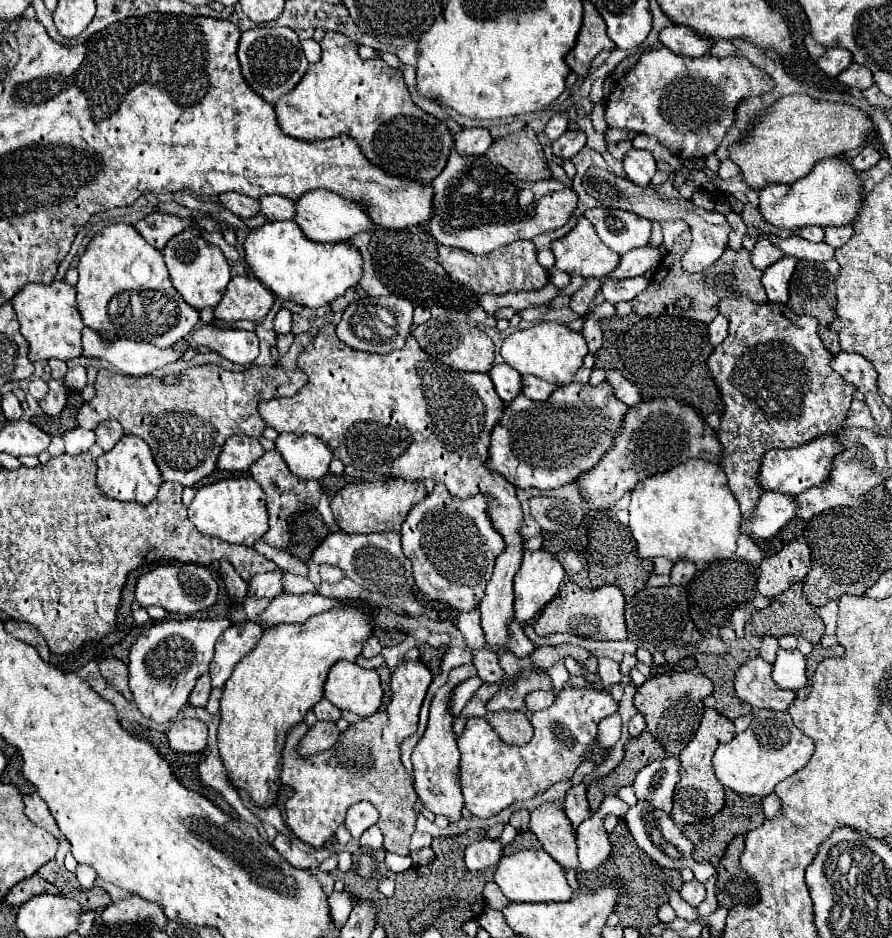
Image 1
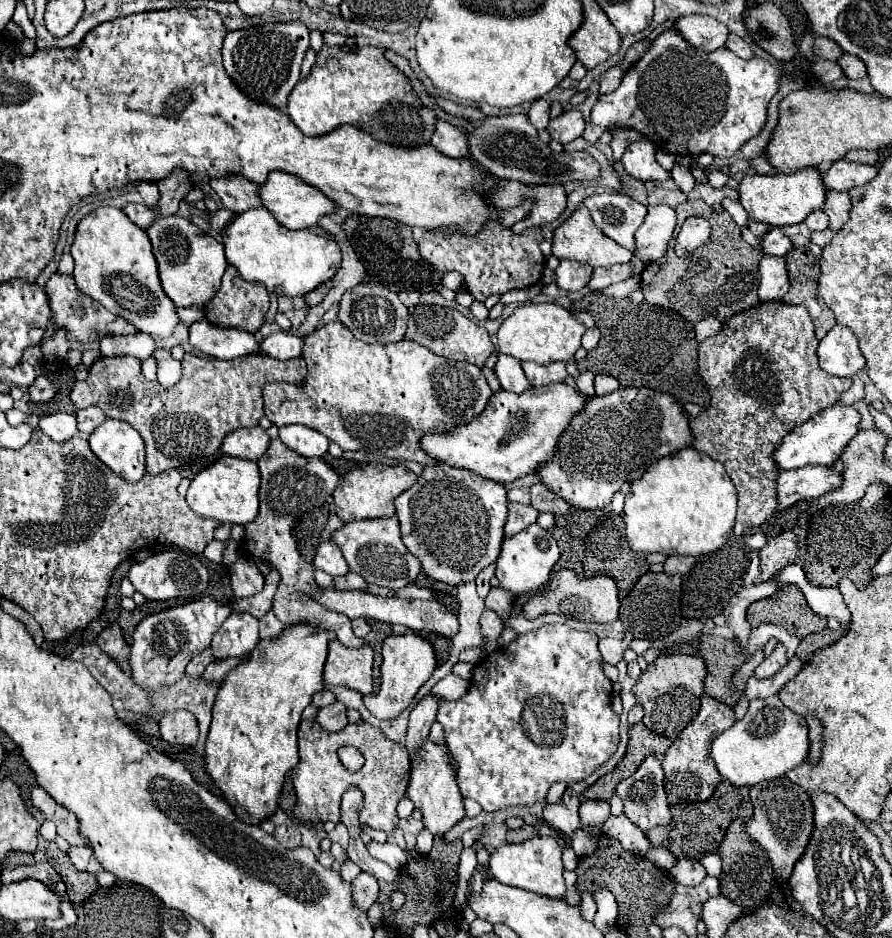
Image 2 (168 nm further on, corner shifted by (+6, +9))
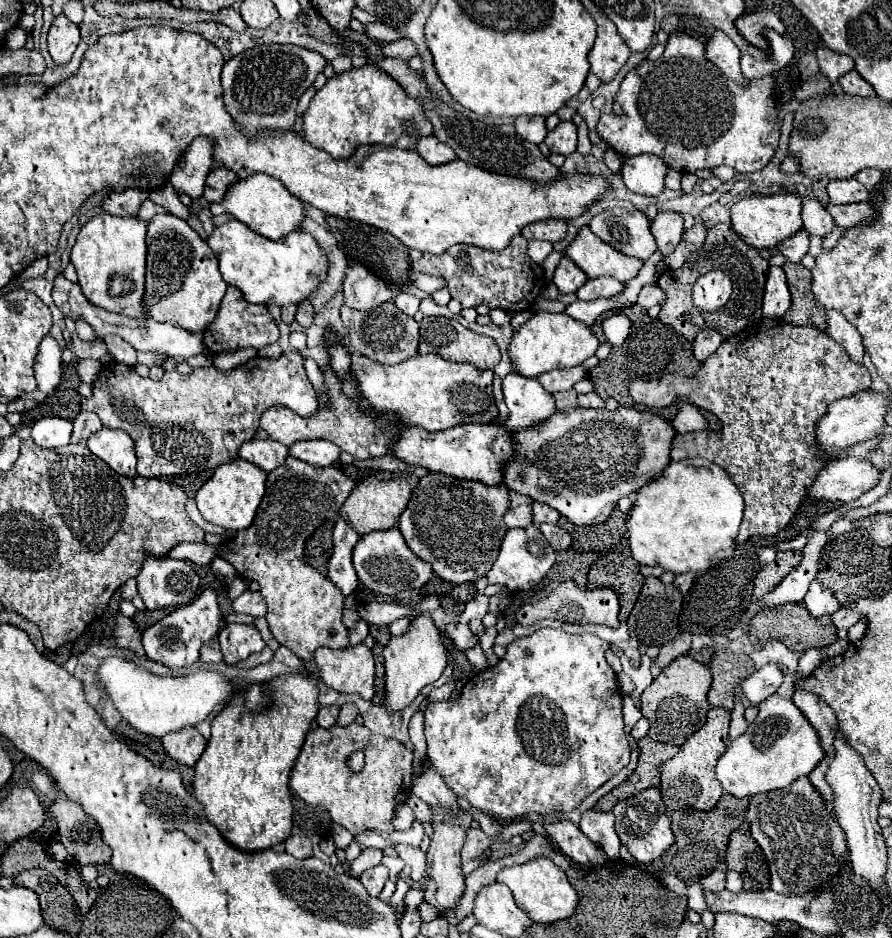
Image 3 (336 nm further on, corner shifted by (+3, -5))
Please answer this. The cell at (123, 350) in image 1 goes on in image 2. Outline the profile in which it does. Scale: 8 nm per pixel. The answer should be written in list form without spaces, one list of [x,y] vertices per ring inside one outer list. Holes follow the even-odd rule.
[[[139,332],[135,336],[103,336],[101,338],[101,354],[103,356],[135,356],[145,360],[153,356],[155,342],[149,334]]]

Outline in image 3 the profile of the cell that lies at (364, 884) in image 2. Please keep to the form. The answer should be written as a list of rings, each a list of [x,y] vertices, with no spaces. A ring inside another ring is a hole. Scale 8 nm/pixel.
[[[374,866],[360,876],[360,882],[364,884],[364,888],[368,890],[370,896],[378,896],[382,892],[386,880],[388,880],[388,870],[384,866]]]

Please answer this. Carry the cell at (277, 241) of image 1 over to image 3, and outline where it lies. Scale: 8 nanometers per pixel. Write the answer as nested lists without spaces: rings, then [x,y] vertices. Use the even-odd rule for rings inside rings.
[[[232,220],[210,234],[208,246],[220,262],[220,272],[226,284],[240,288],[244,298],[252,304],[300,304],[320,288],[328,274],[328,258],[324,256],[324,250],[306,232],[292,232],[280,240],[268,240],[252,232],[244,222]]]

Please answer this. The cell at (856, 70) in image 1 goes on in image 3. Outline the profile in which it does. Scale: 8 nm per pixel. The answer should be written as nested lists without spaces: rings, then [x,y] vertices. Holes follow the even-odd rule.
[[[856,70],[846,72],[838,82],[844,88],[844,92],[850,94],[850,96],[876,96],[872,86]]]

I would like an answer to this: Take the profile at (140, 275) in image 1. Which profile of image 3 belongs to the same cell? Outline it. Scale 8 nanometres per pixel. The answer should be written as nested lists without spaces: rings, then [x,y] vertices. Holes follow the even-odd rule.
[[[110,214],[94,216],[78,234],[72,248],[72,264],[78,272],[78,284],[88,302],[124,316],[148,320],[144,308],[144,276],[146,276],[146,222],[136,218],[120,218]]]

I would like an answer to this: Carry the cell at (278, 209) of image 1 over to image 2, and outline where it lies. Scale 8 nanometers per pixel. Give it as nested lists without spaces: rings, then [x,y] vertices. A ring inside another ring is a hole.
[[[231,174],[231,176],[223,176],[223,178],[211,178],[209,180],[211,188],[217,192],[217,196],[223,202],[223,208],[241,214],[249,208],[257,208],[261,206],[261,200],[257,200],[257,184],[249,182],[245,176],[241,174]]]

